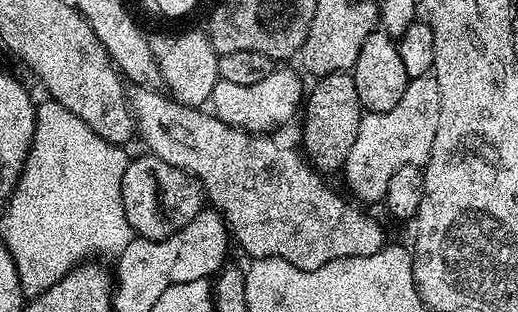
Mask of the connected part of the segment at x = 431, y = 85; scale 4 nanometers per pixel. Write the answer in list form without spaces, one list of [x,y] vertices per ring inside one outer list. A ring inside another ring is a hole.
[[[432,76],[414,78],[403,92],[403,100],[391,108],[391,112],[383,114],[366,113],[359,124],[359,136],[355,136],[355,144],[351,146],[351,152],[347,156],[343,167],[345,182],[349,190],[361,202],[380,203],[387,192],[387,184],[391,176],[399,168],[404,166],[424,167],[429,161],[431,150],[435,144],[435,132],[439,132],[439,112],[441,101],[439,100],[439,84]]]

